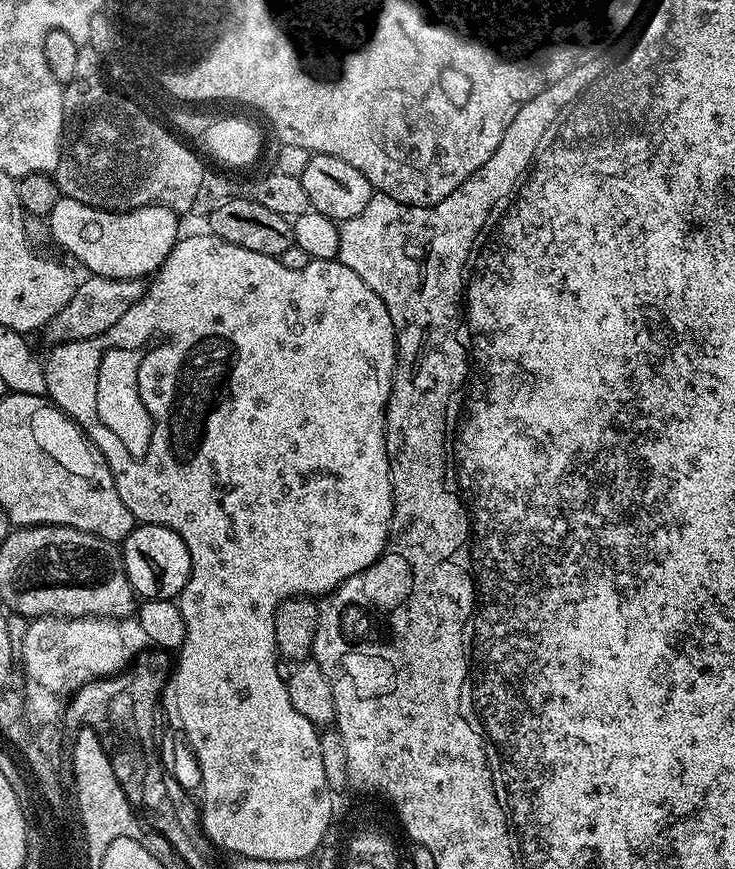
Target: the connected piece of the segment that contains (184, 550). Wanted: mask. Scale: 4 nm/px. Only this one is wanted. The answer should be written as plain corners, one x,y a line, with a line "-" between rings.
140,524
122,541
126,574
132,590
144,600
176,600
190,578
190,554
186,542
174,530
157,524

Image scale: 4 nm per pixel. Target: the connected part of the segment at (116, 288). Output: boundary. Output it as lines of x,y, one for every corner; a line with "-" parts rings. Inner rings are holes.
89,275
87,279
85,284
84,281
77,283
70,302
66,302
66,306
62,306
62,310
58,310
58,314
54,314
54,318
50,318
46,325
46,333
48,332
52,342
89,340
110,330
110,326
114,326
114,322
118,322
118,318
122,318
122,314
126,314
126,310
130,310
134,302
142,299
146,287
145,281
140,278
127,280

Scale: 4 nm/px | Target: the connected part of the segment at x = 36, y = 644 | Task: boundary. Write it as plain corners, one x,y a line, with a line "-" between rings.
37,616
24,632
24,641
19,641
18,654
24,658
24,672
31,682
44,686
57,694
73,694
101,678
111,677
128,660
128,648
124,645
124,632
117,621
103,616

